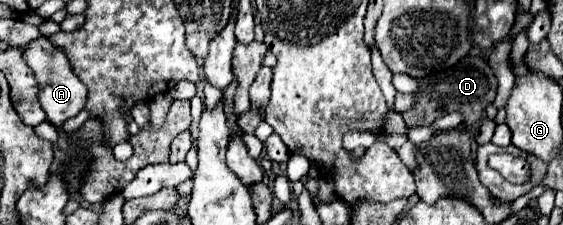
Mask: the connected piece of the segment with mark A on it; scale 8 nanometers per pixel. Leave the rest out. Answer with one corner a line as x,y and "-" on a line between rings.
39,36
31,42
27,42
21,50
23,50
25,64
35,72
35,80
39,84
39,102
41,102
41,108
47,112
47,120
53,126
61,126
67,118
77,116
85,108
87,88
73,72
65,52
61,48
57,48
47,36

